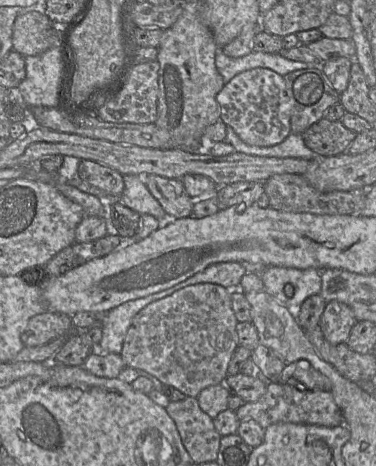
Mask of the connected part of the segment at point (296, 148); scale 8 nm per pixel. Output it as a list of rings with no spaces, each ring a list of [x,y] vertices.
[[[227,126],[225,142],[231,144],[236,152],[269,158],[302,158],[309,161],[319,156],[309,149],[301,134],[290,133],[284,141],[274,146],[261,147],[245,143],[234,130]]]

